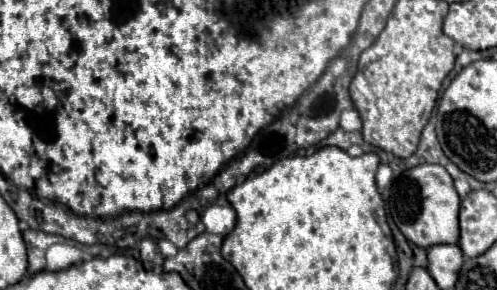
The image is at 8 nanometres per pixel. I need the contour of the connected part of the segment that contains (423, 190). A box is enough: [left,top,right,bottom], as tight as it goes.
[388,164,460,248]

